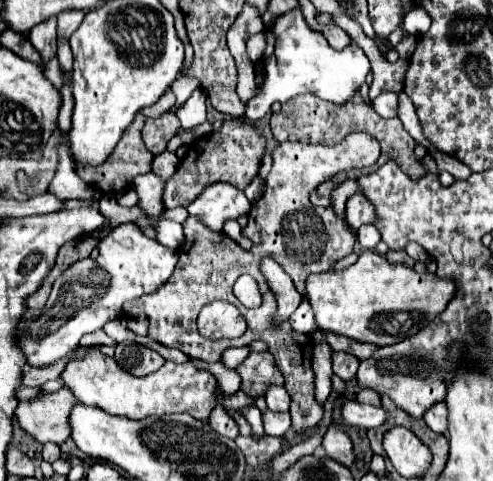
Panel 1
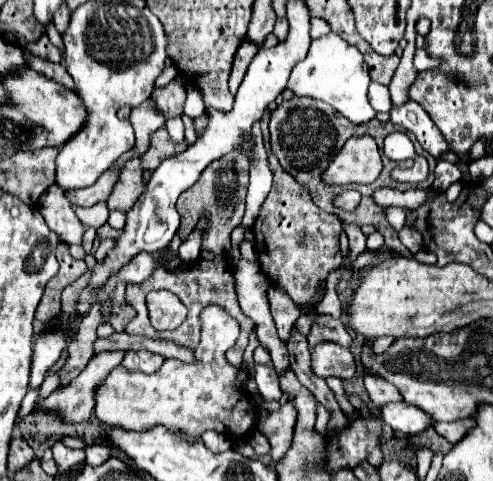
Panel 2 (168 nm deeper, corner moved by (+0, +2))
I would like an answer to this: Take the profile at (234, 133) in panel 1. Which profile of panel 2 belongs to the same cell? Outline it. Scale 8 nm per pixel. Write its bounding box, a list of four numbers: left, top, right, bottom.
[177,152,249,254]

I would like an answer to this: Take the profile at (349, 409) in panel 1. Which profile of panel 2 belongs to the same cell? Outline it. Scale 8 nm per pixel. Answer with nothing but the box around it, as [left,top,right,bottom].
[379,402,435,434]

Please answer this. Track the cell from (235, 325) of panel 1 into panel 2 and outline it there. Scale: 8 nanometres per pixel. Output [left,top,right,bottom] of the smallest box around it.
[95,306,257,440]

